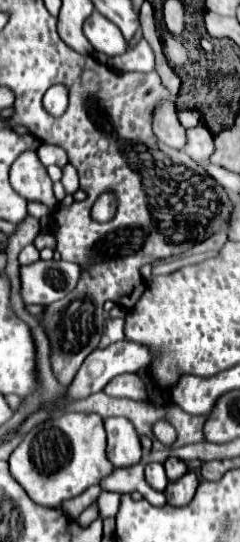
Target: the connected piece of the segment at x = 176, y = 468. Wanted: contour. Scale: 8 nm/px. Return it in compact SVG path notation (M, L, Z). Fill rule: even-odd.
M169 457L169 459L163 463L163 467L165 467L165 473L167 473L167 479L169 479L169 481L175 481L175 479L179 479L179 477L183 477L183 475L187 473L185 461L181 461L181 459L177 459L177 457Z

